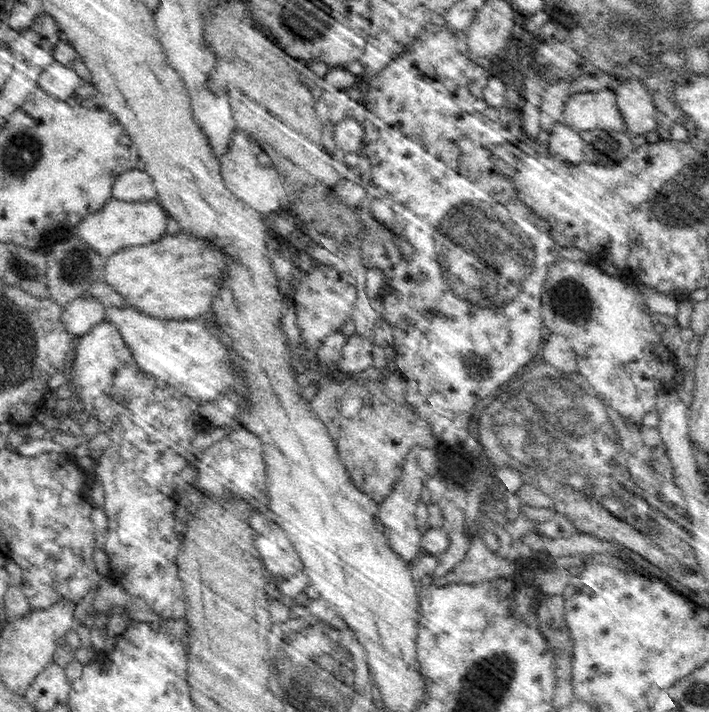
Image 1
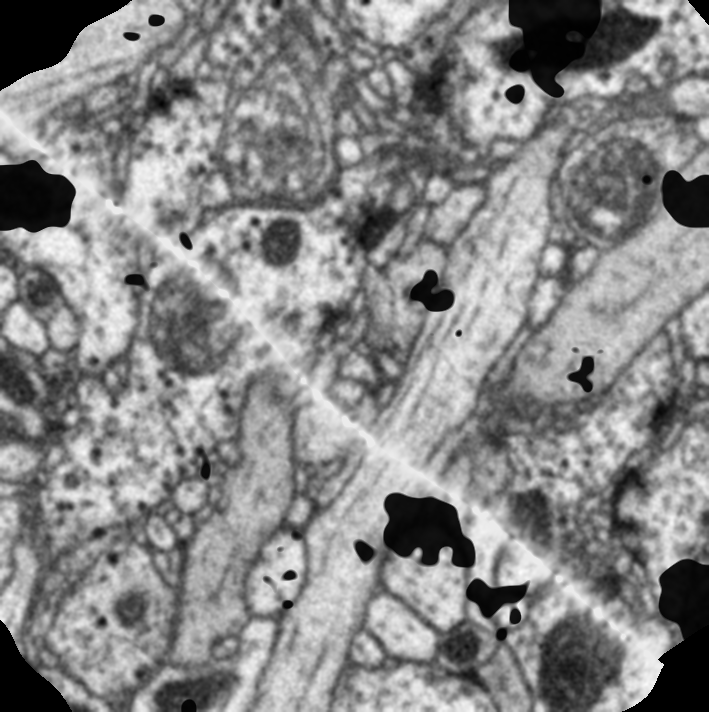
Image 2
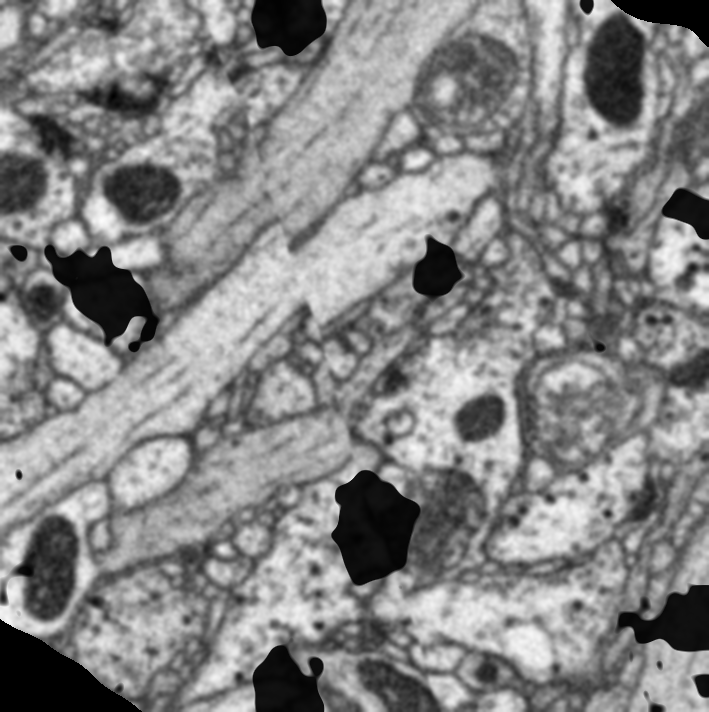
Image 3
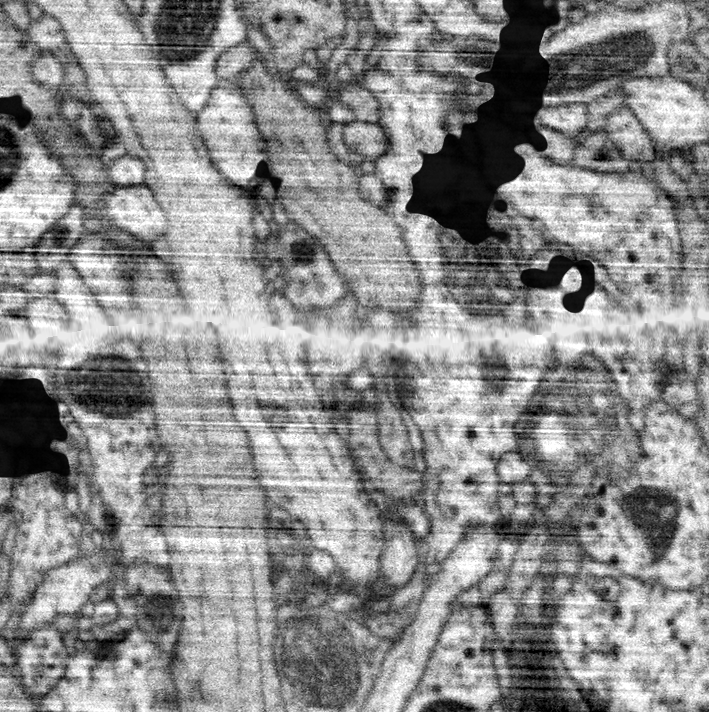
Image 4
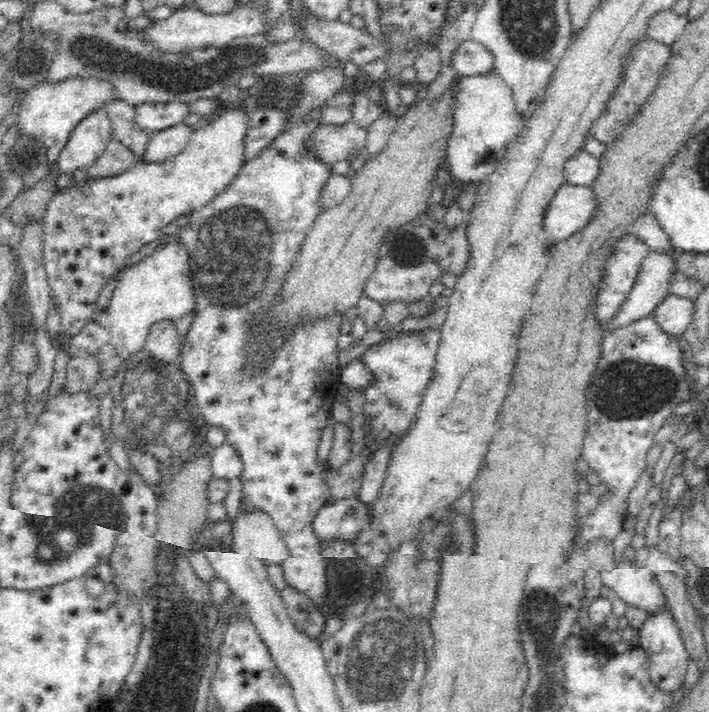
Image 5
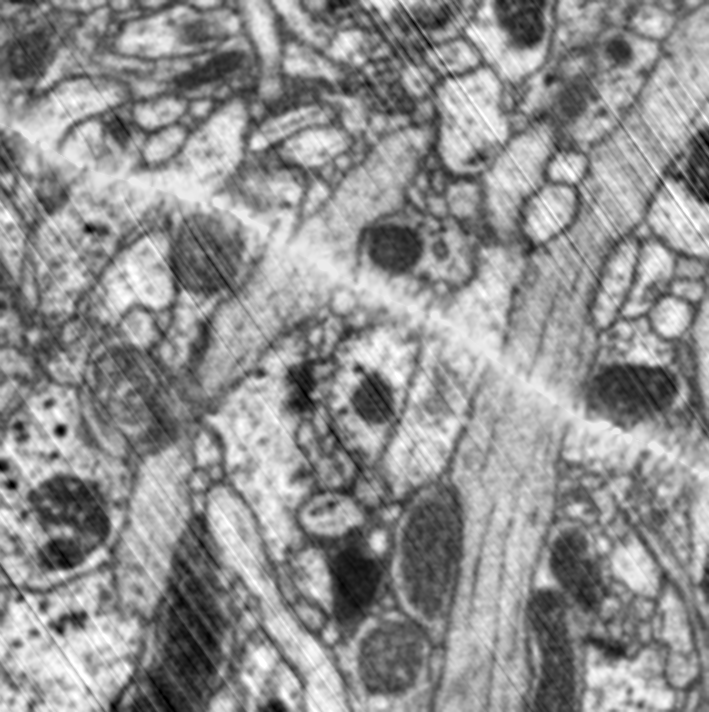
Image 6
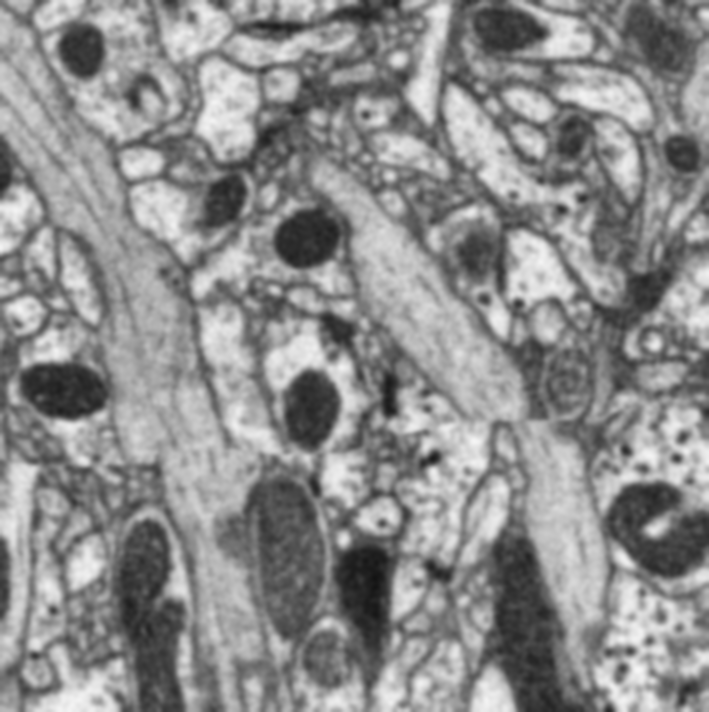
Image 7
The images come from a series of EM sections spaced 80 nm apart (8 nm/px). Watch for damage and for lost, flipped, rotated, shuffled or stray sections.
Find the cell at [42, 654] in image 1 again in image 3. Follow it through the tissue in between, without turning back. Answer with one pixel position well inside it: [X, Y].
[214, 22]

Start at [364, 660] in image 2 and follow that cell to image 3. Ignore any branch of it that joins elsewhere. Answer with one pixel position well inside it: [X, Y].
[66, 395]

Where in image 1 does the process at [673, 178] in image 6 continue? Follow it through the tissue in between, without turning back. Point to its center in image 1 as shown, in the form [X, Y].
[51, 163]

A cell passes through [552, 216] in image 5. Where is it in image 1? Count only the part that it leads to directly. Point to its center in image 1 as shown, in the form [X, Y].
[119, 224]

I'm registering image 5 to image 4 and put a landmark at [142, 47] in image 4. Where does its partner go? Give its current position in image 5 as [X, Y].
[572, 48]

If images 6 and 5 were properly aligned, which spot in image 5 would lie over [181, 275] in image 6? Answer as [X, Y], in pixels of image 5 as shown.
[204, 281]

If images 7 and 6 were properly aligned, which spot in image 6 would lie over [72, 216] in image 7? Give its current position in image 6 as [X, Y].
[626, 219]

